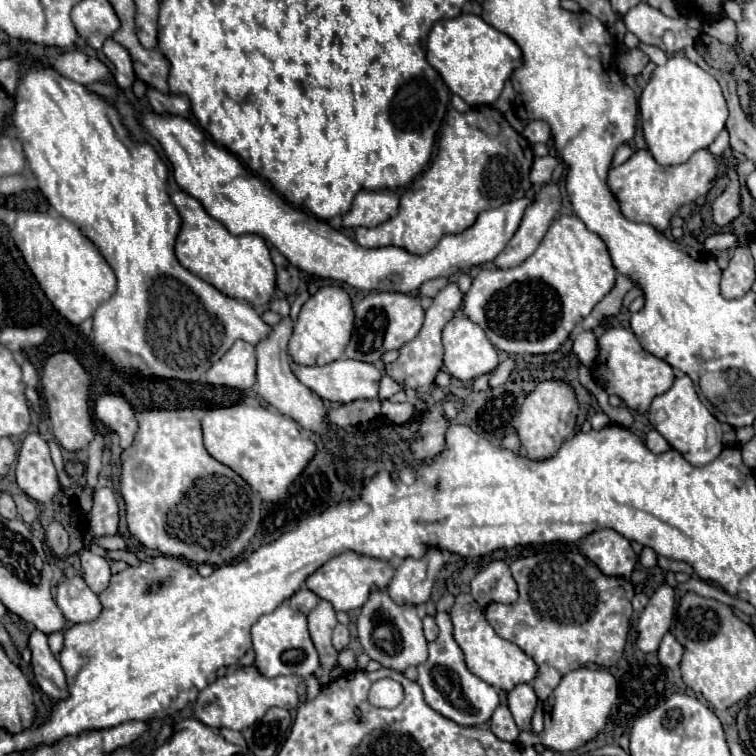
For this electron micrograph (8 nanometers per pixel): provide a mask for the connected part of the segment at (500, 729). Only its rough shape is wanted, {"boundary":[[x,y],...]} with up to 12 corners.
{"boundary":[[507,706],[491,716],[491,732],[505,742],[515,742],[519,728]]}

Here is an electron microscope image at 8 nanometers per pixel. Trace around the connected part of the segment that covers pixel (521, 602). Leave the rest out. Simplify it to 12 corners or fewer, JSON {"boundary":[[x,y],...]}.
{"boundary":[[581,552],[511,564],[497,636],[529,654],[539,700],[623,656],[633,584]]}

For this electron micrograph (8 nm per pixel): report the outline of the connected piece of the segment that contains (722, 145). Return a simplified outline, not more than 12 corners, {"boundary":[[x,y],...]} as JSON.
{"boundary":[[723,130],[719,140],[709,148],[711,154],[721,156],[729,150],[729,134]]}

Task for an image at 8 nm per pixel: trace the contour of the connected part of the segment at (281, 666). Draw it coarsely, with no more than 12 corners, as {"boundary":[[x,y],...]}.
{"boundary":[[281,604],[251,628],[265,678],[309,678],[319,658],[307,618]]}

